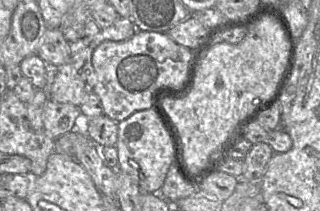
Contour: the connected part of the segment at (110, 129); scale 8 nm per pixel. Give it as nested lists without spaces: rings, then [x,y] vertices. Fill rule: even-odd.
[[[81,114],[71,131],[85,133],[99,147],[115,146],[118,138],[118,122],[105,114],[93,118]]]

